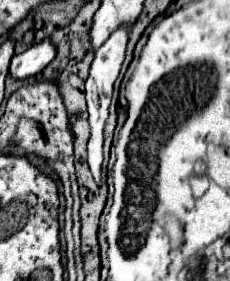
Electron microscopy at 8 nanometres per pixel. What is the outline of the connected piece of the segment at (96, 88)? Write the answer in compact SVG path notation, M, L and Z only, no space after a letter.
M119 26L117 30L113 30L113 34L105 40L105 44L97 48L95 58L91 62L89 78L85 82L85 94L87 94L89 120L95 124L107 120L113 96L113 84L125 60L129 32L131 32L129 26Z

